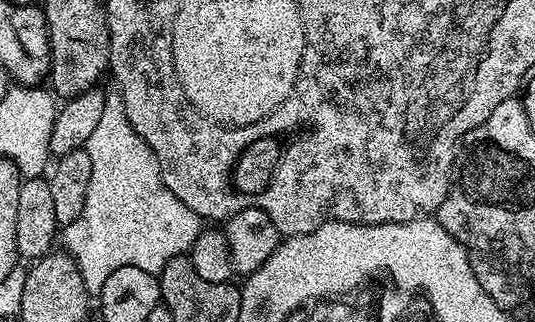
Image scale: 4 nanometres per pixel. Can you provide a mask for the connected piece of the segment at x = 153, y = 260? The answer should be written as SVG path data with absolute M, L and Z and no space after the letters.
M107 92L100 123L84 148L88 159L92 159L92 183L88 183L88 199L84 199L80 219L76 219L76 223L68 223L61 230L60 241L66 244L63 245L65 252L78 264L87 294L98 294L104 287L104 279L108 279L108 275L120 267L140 267L140 271L158 275L172 258L189 254L192 243L196 243L202 234L203 218L198 217L196 211L184 207L184 203L180 203L180 199L168 191L156 155L148 143L136 135L124 111L121 92Z

